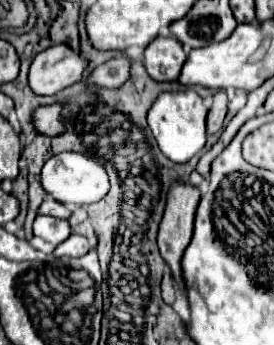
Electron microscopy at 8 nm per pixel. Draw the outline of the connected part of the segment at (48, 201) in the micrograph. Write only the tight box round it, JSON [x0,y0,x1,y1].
[36,195,70,219]

